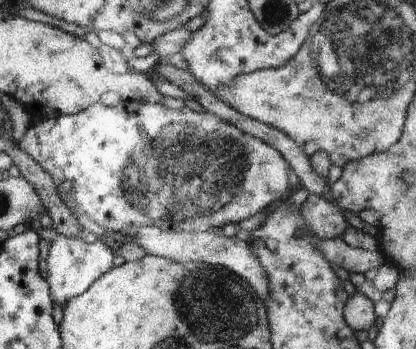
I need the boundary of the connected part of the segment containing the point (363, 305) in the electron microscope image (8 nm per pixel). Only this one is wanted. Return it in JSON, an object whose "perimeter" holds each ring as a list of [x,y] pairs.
{"perimeter":[[[355,290],[354,294],[348,297],[344,307],[343,317],[346,324],[355,333],[361,331],[368,332],[372,326],[379,323],[374,311],[374,305],[370,298]]]}

